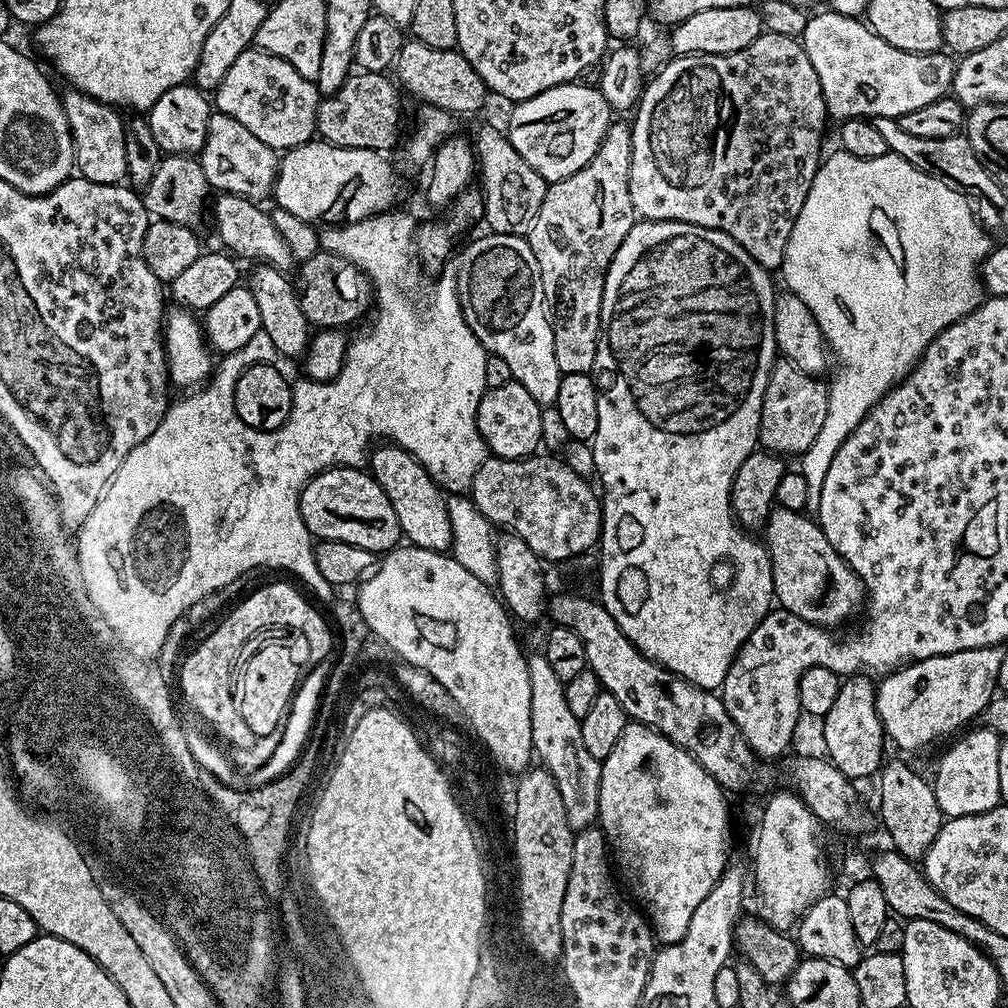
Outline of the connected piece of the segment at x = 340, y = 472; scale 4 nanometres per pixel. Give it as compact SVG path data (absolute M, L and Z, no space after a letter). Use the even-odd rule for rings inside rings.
M328 468L320 472L308 485L298 492L298 520L308 527L308 532L316 536L317 541L333 540L334 542L350 542L350 546L358 546L362 550L370 550L373 554L392 551L401 543L400 528L402 521L394 514L394 506L390 506L390 498L382 491L382 486L374 482L374 478L364 470L356 468Z

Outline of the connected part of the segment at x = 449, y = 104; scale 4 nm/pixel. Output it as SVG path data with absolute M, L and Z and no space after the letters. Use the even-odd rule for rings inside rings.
M415 38L405 39L396 56L394 76L405 93L413 92L417 101L433 104L453 114L476 112L490 96L487 86L482 82L478 70L470 66L459 50L434 50Z

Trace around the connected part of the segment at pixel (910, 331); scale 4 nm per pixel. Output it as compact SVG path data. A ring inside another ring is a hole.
M837 150L833 156L823 157L820 169L816 171L814 182L810 186L810 194L806 194L806 202L802 202L802 214L794 222L794 230L790 230L790 242L786 242L786 254L782 265L787 291L792 292L802 302L810 314L818 322L818 326L824 335L825 345L830 349L831 355L840 365L836 368L836 381L828 384L828 405L826 406L826 418L822 421L822 430L818 430L818 438L799 457L798 471L802 478L806 478L806 494L810 498L818 498L822 494L822 482L826 482L826 470L830 470L830 462L838 450L838 446L849 434L856 429L858 422L866 418L866 414L880 401L892 387L900 383L913 366L920 361L919 344L925 343L942 330L946 330L954 322L958 322L963 316L968 316L982 302L982 251L980 243L986 237L985 229L980 227L970 210L970 202L958 190L946 186L944 180L933 176L931 172L924 171L923 167L911 164L904 156L895 156L895 151L889 150L882 157L864 158L855 157L843 150Z

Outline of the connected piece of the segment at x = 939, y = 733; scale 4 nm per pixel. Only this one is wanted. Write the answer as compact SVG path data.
M999 644L974 650L958 650L958 654L913 660L889 672L881 684L875 685L876 713L884 727L885 737L904 752L920 752L943 736L951 737L958 728L971 725L972 719L983 717L986 706L998 692L998 670L1002 670L1005 649Z

